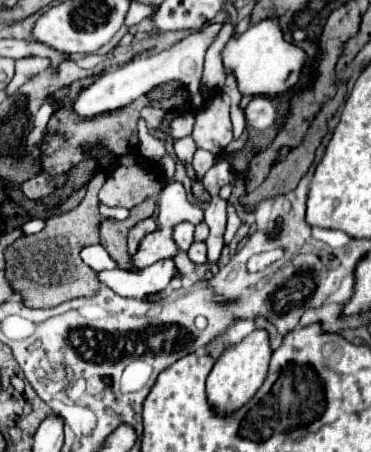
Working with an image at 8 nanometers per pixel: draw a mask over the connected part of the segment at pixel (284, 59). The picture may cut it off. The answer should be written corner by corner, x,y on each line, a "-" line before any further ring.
277,16
251,24
243,34
233,34
221,50
221,58
225,72
235,76
237,88
243,96
277,96
291,90
299,82
309,60
303,48
285,38

